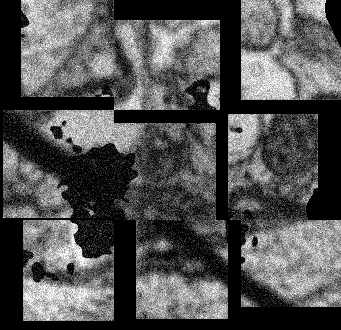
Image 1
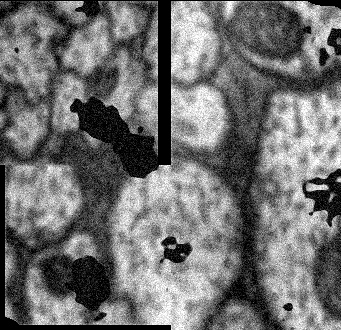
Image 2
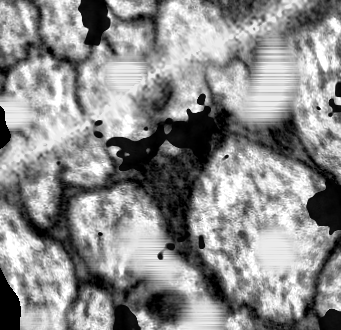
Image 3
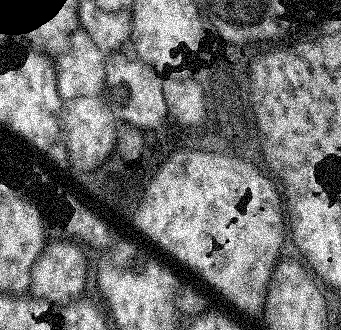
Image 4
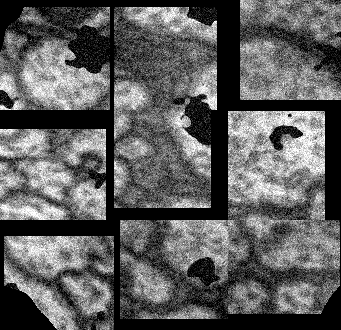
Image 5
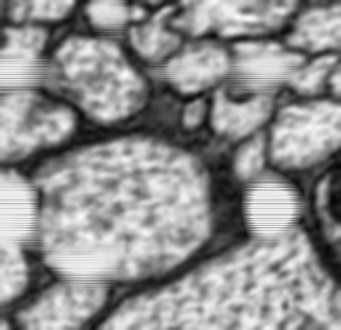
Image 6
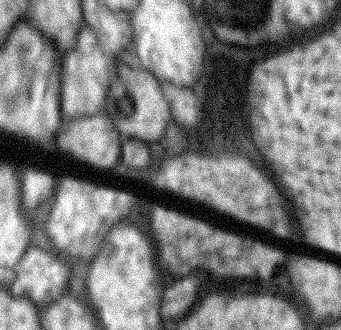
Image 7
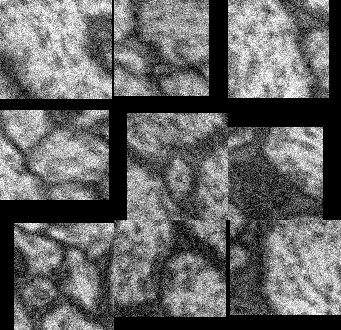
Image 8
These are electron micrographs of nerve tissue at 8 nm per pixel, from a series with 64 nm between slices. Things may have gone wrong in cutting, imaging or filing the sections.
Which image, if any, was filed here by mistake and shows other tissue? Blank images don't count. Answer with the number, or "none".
1

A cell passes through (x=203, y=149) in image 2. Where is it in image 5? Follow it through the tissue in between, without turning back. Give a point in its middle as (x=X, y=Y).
(x=126, y=97)

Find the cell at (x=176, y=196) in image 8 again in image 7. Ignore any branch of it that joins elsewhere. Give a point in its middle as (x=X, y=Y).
(x=177, y=299)

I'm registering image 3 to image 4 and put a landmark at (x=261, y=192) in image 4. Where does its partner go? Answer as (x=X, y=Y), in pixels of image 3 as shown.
(x=316, y=184)

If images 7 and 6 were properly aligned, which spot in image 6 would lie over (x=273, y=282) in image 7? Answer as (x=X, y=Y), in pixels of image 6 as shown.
(x=43, y=269)

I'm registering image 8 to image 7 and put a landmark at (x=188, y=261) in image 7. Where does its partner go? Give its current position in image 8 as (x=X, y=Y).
(x=161, y=144)

